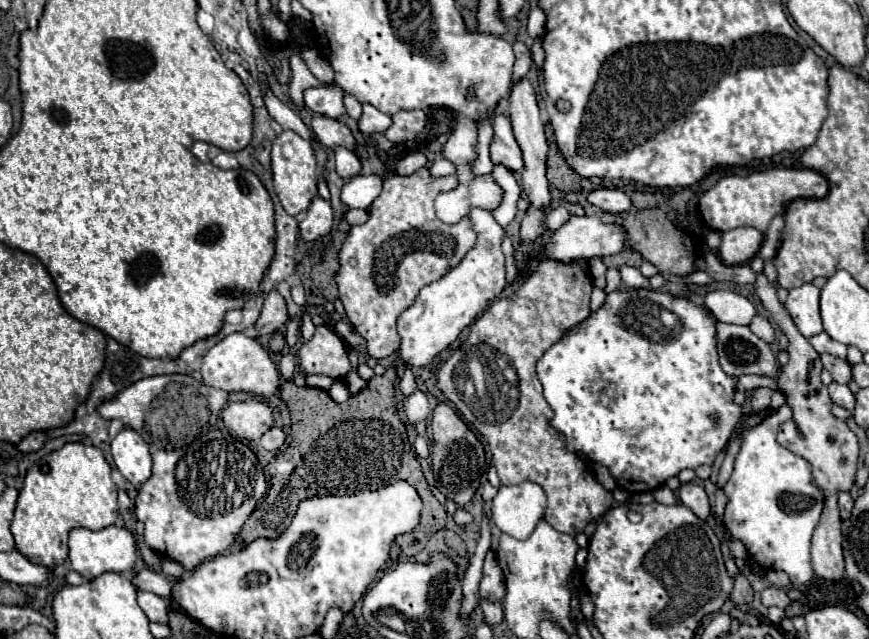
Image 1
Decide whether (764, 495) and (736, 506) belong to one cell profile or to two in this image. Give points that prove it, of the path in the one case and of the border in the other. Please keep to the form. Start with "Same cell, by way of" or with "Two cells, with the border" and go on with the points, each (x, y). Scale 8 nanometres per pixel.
Same cell, by way of (753, 511)

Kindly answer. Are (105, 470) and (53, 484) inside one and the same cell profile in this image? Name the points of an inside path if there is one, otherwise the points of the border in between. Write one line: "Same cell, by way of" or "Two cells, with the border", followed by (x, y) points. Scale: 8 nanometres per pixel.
Same cell, by way of (89, 470), (62, 497)

